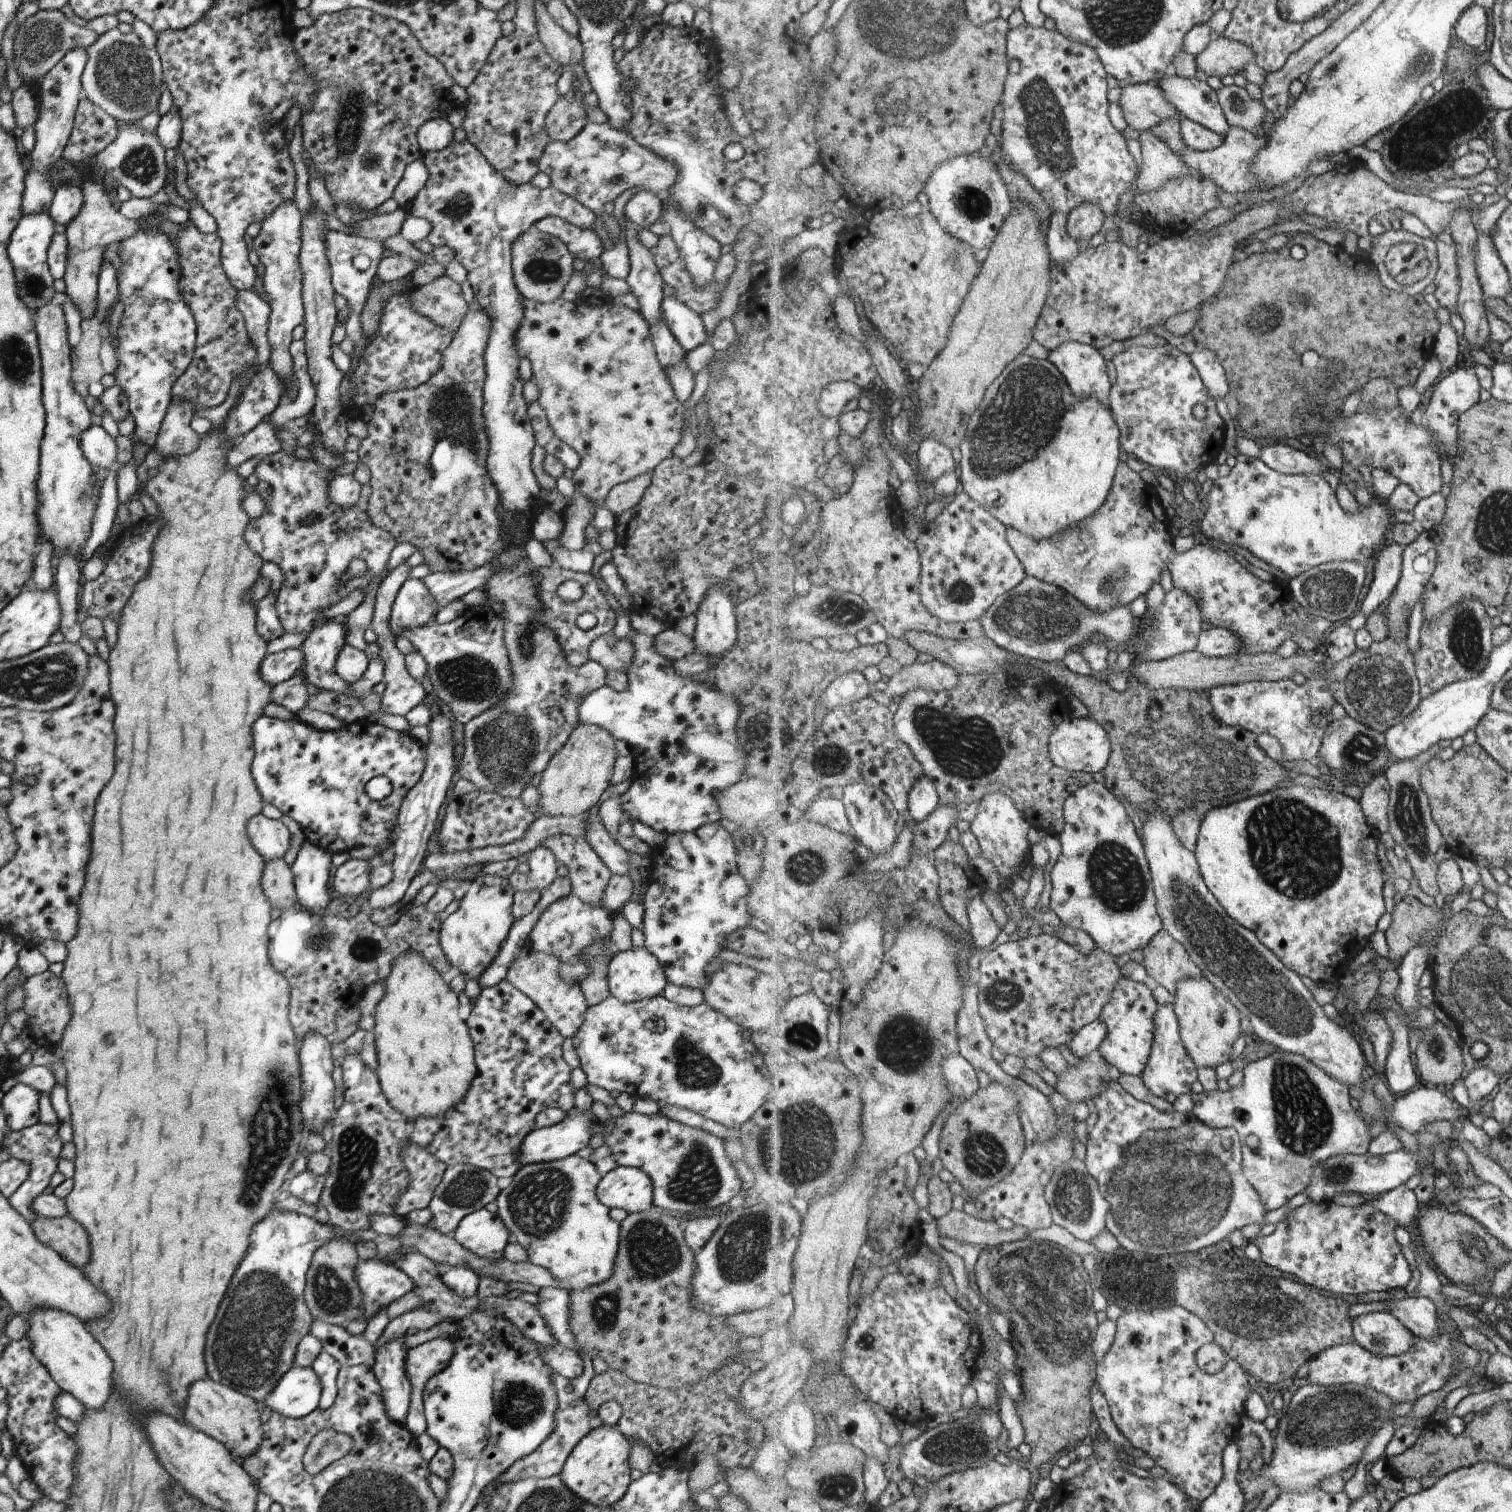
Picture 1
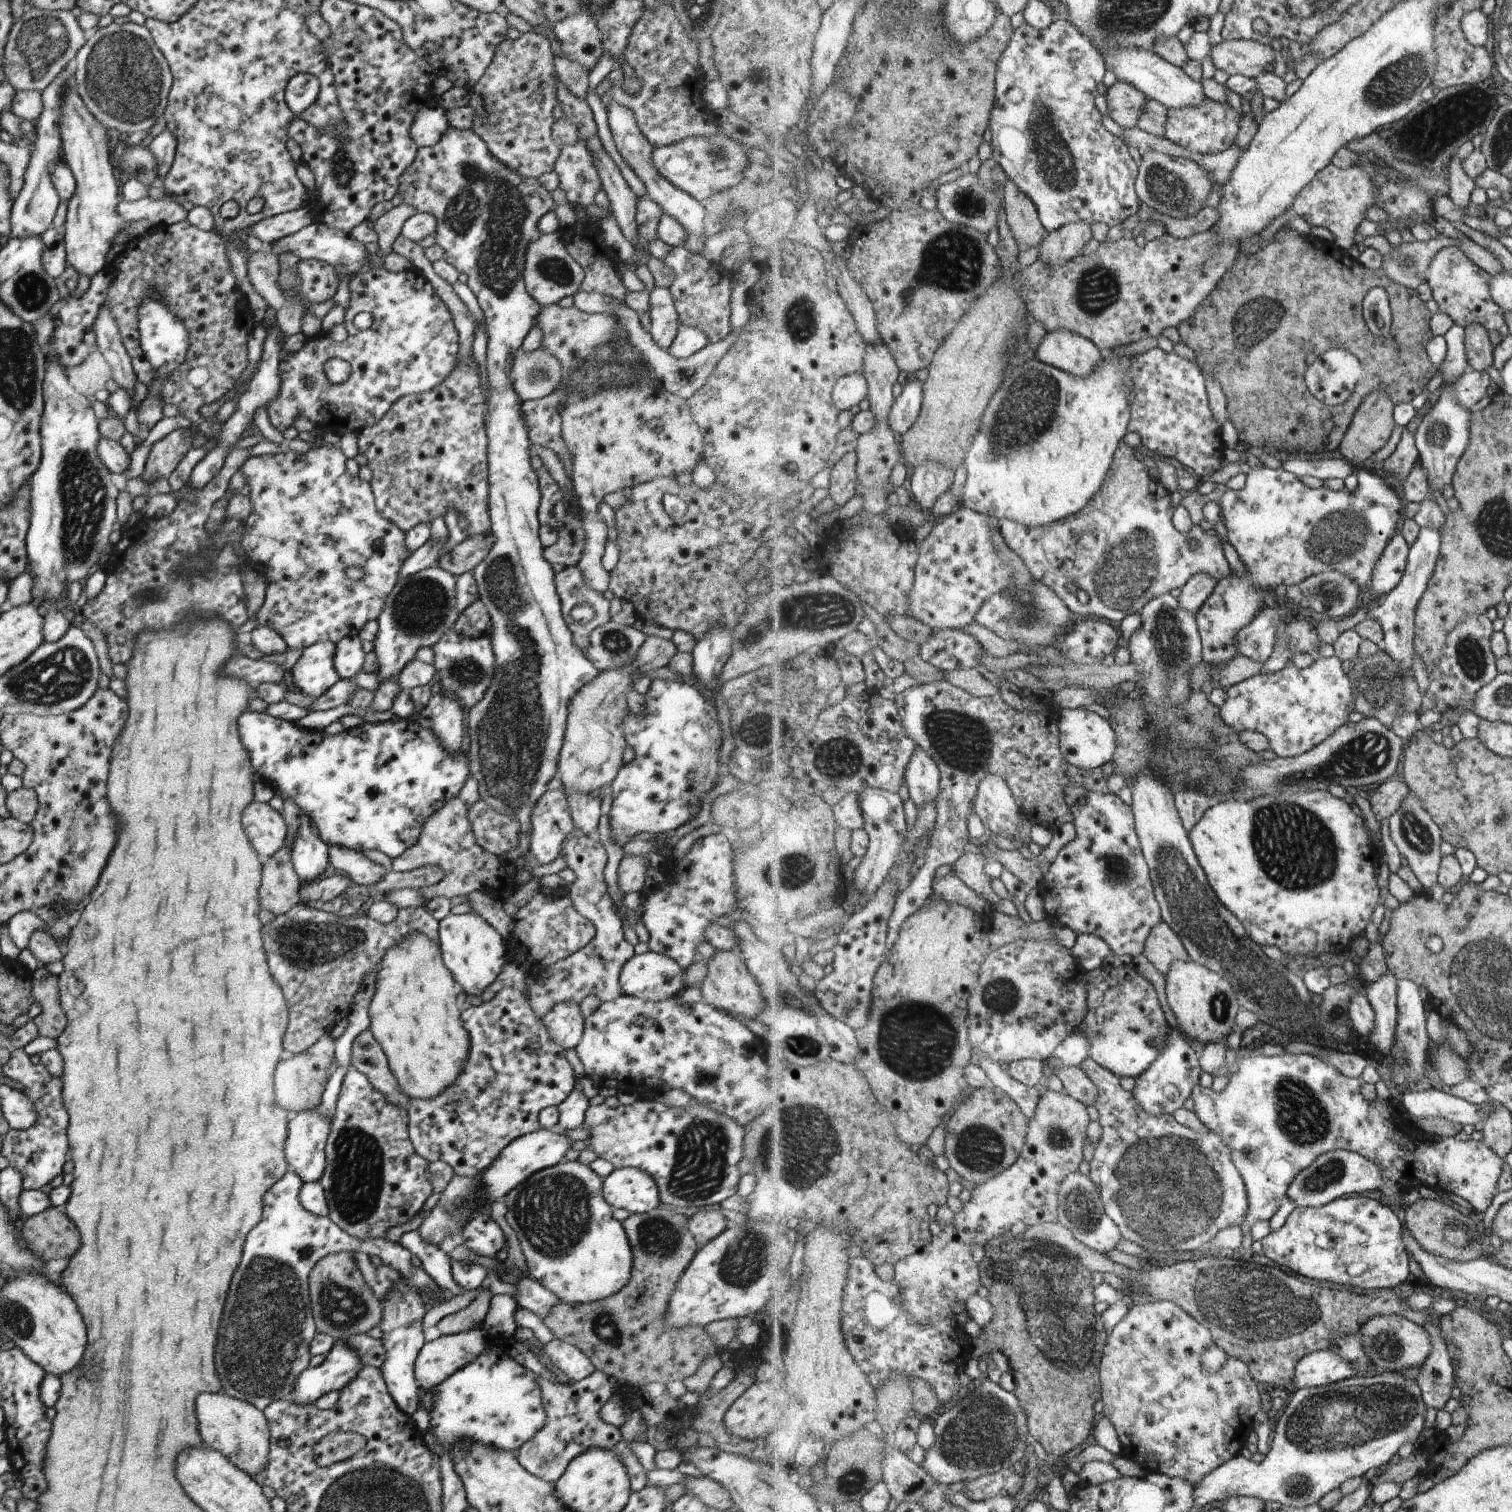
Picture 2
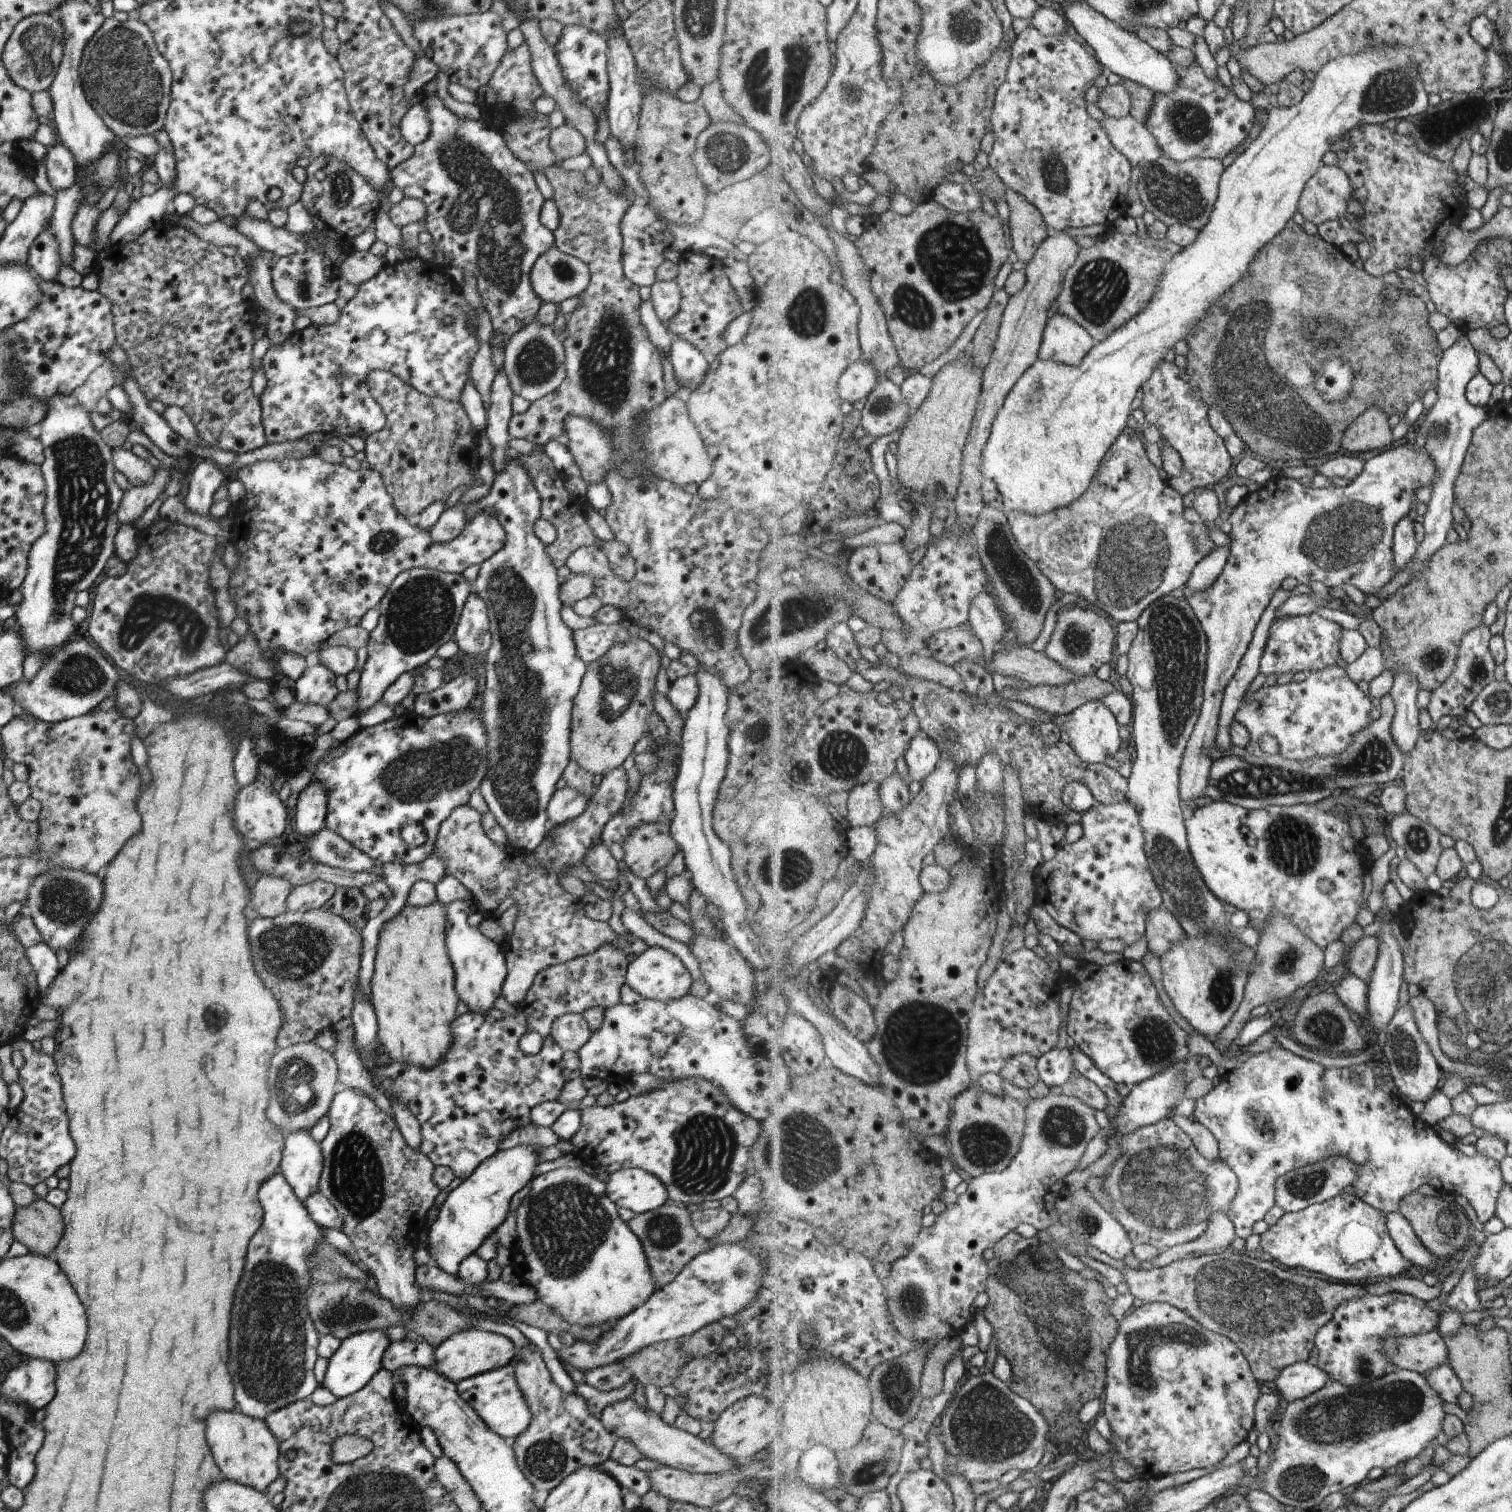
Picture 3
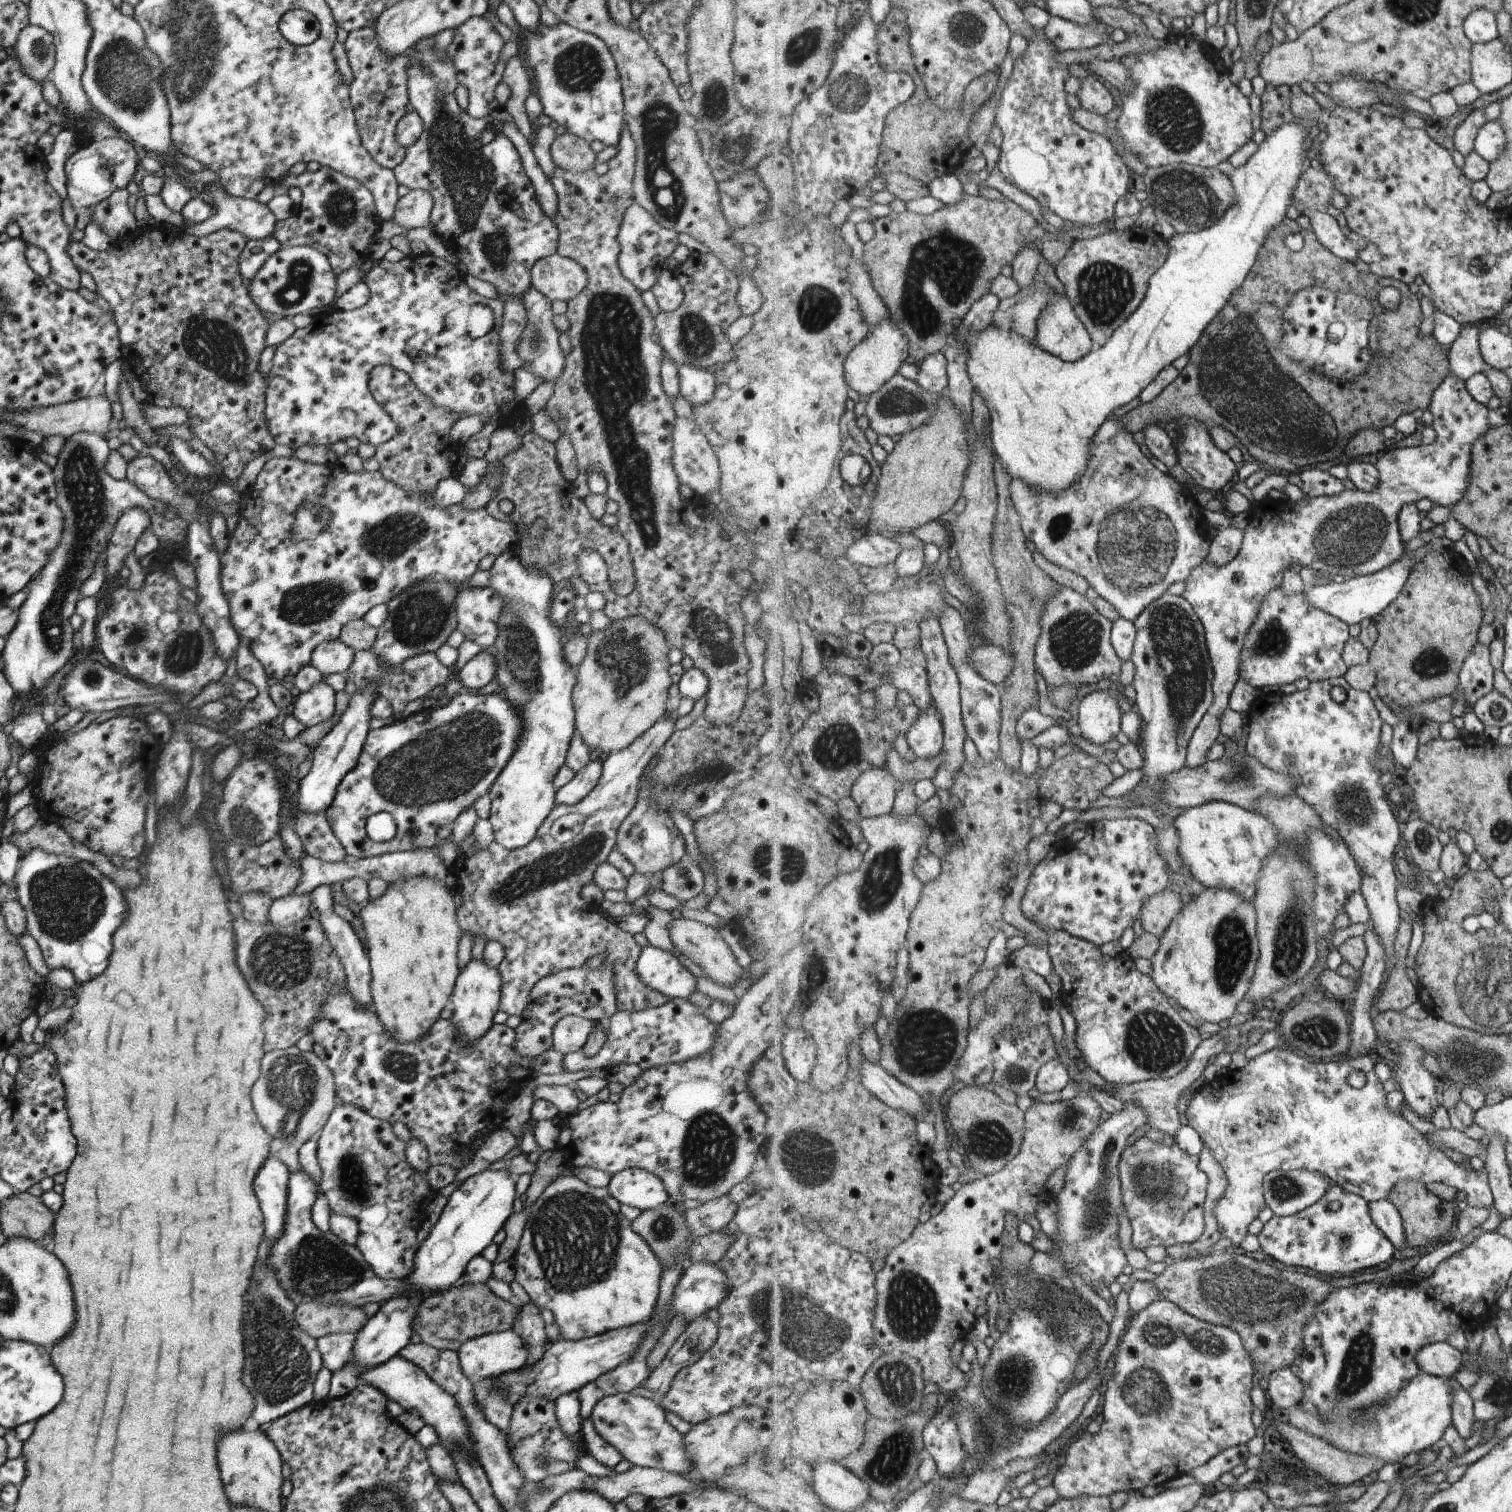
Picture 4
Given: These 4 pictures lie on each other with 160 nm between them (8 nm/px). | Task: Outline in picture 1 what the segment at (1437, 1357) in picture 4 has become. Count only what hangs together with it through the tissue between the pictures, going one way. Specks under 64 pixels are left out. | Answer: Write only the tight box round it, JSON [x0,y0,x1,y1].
[1353,1313,1416,1357]

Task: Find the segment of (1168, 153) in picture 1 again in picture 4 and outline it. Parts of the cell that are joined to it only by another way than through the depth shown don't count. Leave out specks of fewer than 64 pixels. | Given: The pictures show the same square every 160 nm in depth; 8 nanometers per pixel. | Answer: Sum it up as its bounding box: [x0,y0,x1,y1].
[1144,164,1237,233]

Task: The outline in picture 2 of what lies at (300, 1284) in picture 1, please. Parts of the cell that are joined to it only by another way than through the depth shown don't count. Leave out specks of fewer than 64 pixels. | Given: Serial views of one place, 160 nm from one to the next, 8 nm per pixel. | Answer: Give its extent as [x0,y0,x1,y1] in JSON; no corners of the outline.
[215,1171,441,1411]

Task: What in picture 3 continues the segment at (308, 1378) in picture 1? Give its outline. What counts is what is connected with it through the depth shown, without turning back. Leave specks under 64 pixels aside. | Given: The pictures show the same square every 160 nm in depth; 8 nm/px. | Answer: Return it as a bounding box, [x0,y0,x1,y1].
[321,1329,389,1399]

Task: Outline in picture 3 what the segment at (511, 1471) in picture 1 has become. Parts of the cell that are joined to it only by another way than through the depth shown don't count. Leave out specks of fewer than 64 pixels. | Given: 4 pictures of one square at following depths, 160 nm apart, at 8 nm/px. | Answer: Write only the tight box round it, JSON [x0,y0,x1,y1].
[511,1348,615,1490]

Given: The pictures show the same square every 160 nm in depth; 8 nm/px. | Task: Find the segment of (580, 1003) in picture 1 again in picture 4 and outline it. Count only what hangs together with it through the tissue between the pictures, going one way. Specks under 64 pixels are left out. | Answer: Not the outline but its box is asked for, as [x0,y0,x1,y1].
[551,1015,593,1054]

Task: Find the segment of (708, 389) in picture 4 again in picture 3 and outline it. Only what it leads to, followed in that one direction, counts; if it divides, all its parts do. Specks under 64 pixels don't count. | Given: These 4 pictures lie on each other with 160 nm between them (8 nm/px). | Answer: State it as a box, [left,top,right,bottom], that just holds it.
[667,337,709,390]

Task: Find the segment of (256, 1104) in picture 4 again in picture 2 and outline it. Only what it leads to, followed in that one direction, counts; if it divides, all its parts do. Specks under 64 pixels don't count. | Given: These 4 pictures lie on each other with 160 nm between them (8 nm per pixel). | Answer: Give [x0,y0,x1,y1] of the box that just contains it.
[273,1035,334,1117]

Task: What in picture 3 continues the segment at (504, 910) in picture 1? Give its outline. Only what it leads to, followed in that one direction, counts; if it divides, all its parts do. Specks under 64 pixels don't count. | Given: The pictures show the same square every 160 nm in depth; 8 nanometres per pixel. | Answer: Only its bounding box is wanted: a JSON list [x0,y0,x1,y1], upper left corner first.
[445,899,506,1015]

